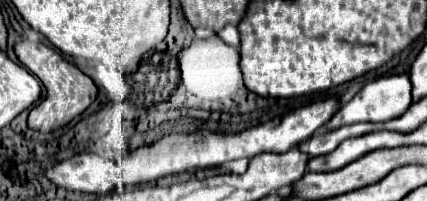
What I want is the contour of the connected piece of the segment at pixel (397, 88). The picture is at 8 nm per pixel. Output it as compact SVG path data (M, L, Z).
M407 75L385 77L365 85L347 105L343 105L327 123L327 129L339 129L361 121L389 121L411 105L411 85Z

